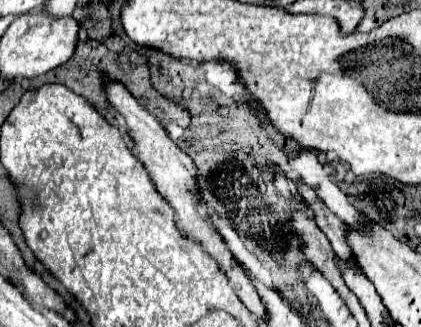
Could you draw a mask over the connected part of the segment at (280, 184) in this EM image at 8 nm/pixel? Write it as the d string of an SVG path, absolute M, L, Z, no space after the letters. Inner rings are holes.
M272 167L270 171L276 173L276 189L278 189L284 197L290 197L290 195L292 195L292 193L290 193L290 181L278 171L278 167Z

